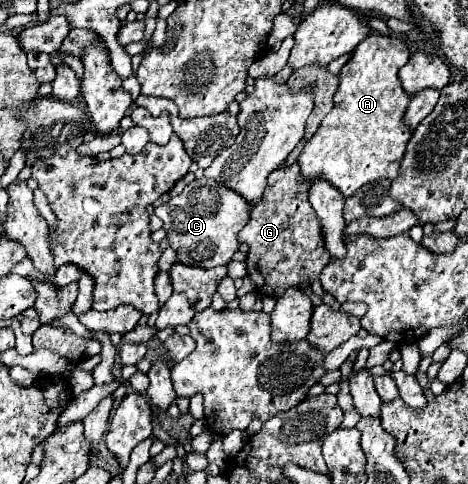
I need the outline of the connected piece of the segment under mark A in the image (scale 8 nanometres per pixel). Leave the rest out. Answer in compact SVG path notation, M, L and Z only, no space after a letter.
M371 33L363 43L351 53L351 59L343 65L339 73L339 89L335 93L335 105L325 115L317 133L305 143L297 163L301 169L301 177L309 183L319 179L329 181L335 189L339 189L345 197L351 197L365 183L379 179L395 179L399 171L399 163L403 159L407 141L411 137L411 129L401 123L401 117L409 105L409 95L403 91L399 81L399 69L409 61L409 45L399 35L381 35Z

